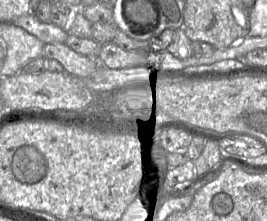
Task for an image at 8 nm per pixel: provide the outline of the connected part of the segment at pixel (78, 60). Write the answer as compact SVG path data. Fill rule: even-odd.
M65 43L45 44L41 56L57 60L67 73L78 78L90 76L99 67L99 61L96 58L79 54Z

